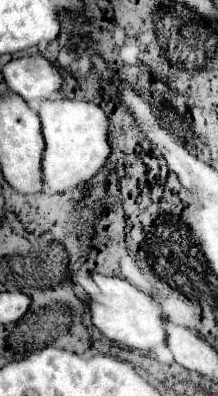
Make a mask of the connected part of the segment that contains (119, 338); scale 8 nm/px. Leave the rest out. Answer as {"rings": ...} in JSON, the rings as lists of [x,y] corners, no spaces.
{"rings":[[[95,275],[93,283],[99,287],[97,293],[87,293],[87,305],[91,313],[93,325],[111,341],[123,343],[129,349],[149,351],[155,345],[165,345],[165,329],[163,329],[163,313],[151,301],[151,297],[137,287],[133,287],[125,279],[111,279],[103,275]]]}

